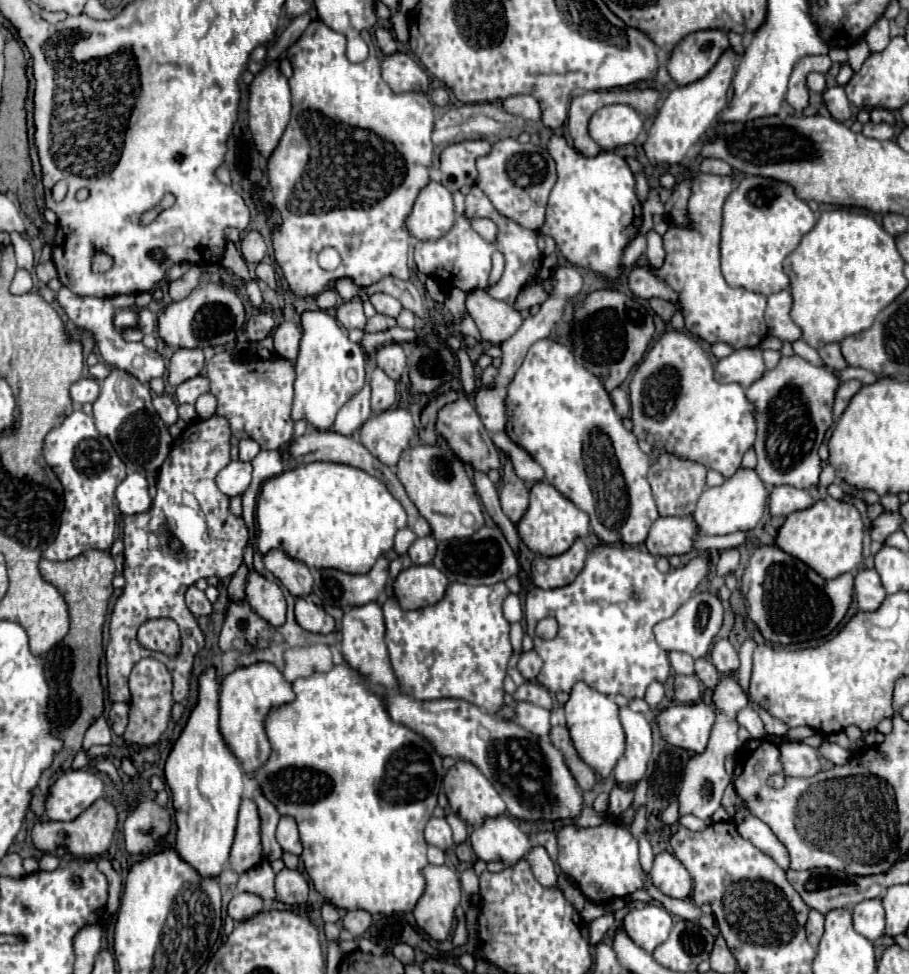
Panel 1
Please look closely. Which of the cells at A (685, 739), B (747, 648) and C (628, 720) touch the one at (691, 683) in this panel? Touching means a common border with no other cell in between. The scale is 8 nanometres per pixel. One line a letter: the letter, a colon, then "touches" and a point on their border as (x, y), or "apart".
A: touches (687, 703)
B: apart
C: apart

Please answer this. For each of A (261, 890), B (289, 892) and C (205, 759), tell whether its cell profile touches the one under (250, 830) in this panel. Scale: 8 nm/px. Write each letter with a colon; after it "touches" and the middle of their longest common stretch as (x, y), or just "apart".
A: touches (251, 868)
B: apart
C: touches (234, 831)

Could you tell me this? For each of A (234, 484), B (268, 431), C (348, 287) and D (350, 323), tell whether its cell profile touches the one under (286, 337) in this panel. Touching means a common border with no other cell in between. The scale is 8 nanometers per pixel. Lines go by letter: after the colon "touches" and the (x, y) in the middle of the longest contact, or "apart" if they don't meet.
A: apart
B: touches (284, 358)
C: apart
D: apart

